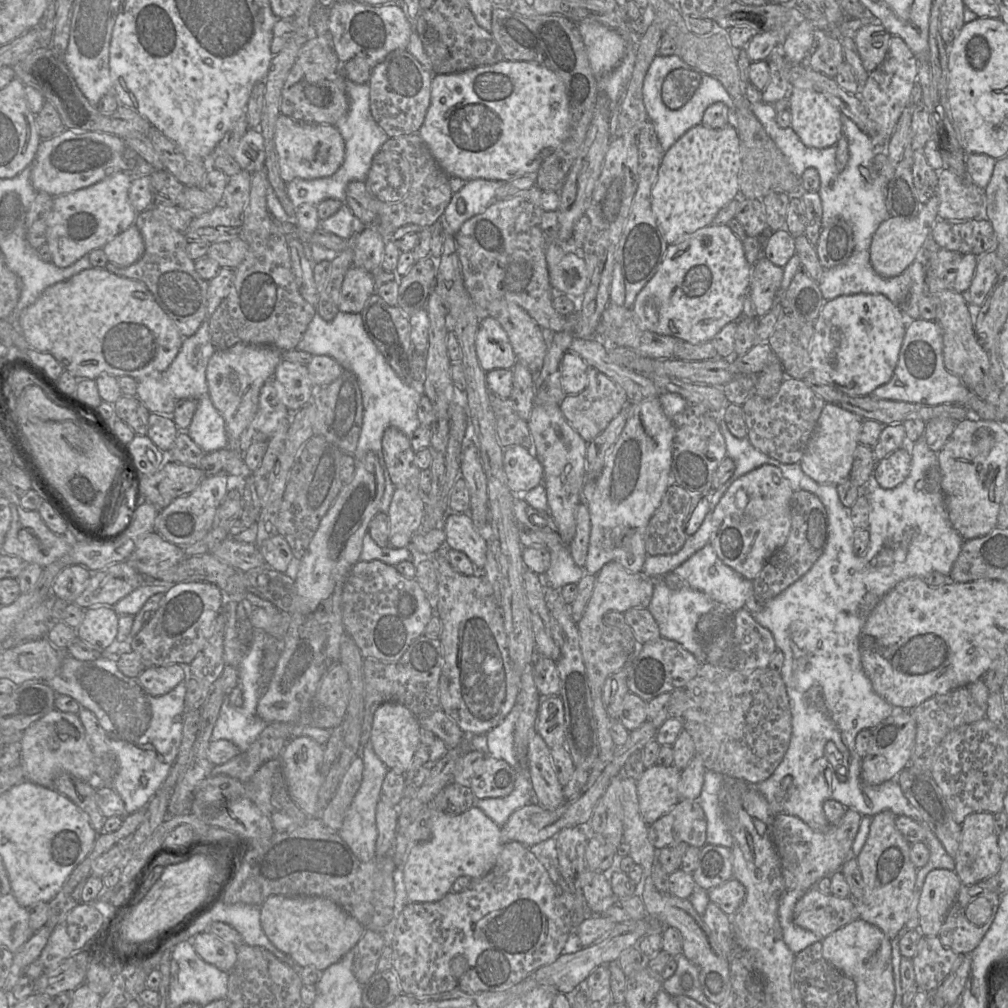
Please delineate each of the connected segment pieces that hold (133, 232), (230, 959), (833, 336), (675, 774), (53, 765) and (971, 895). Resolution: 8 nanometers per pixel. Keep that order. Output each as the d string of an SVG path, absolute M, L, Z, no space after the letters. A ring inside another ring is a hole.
M135 224L118 234L102 247L108 262L128 267L138 261L145 251L145 244Z
M201 932L188 940L197 955L206 963L226 973L233 969L237 960L237 947L232 943L225 942L209 932Z
M858 293L826 301L814 324L810 341L811 373L847 396L871 395L876 388L890 381L898 362L907 323L900 308L883 294Z
M654 765L646 768L636 781L639 810L647 825L668 813L681 800L678 791L680 772L674 766Z
M54 708L22 732L21 763L26 781L52 787L55 776L68 772L87 781L95 772L93 753L86 738L85 728L77 714Z
M979 883L962 885L938 935L942 945L957 954L970 955L992 925L999 905L1000 896L982 888ZM978 897L985 897L992 906L990 917L981 926L969 922L965 914L968 904Z

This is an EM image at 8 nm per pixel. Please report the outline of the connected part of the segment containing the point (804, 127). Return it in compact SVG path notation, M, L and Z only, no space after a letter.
M791 87L788 109L791 127L807 147L836 146L843 135L842 113L822 93Z

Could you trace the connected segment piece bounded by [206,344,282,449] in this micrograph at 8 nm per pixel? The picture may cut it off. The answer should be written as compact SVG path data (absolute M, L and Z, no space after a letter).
M236 344L225 350L216 350L206 369L206 380L214 407L225 421L229 446L238 449L242 432L251 423L258 410L260 390L273 377L282 360L282 352L274 346Z

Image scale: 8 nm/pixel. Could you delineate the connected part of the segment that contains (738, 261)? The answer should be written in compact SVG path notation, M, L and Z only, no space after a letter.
M711 224L677 243L668 245L655 273L637 294L632 306L639 329L691 343L710 342L727 324L737 322L749 297L752 267L746 260L744 243L727 224Z

